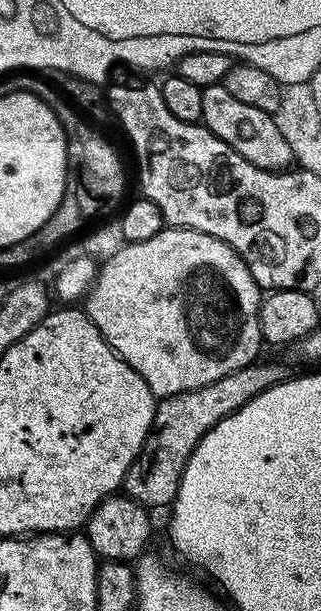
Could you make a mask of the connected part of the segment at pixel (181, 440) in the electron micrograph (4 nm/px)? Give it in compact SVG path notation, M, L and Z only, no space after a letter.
M256 360L250 366L237 368L229 372L229 376L205 384L205 388L193 388L189 392L158 399L151 430L137 459L137 468L130 470L125 479L126 497L148 508L170 507L179 491L181 476L200 440L218 422L237 413L246 402L288 377L289 371L281 363L263 361Z

